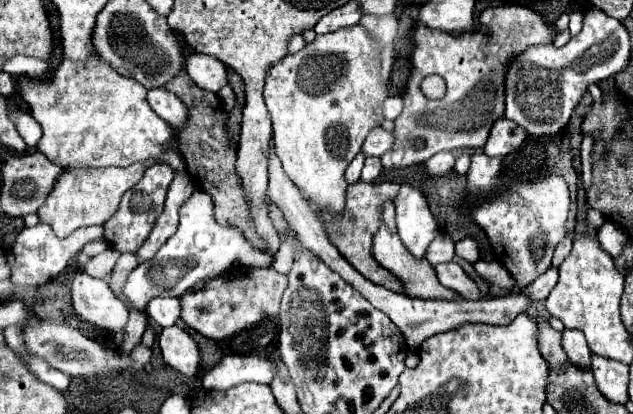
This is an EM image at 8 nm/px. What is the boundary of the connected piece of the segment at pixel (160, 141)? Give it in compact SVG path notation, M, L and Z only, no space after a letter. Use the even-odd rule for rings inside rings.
M92 55L92 63L68 63L68 59L62 59L56 71L50 73L50 79L46 79L48 83L28 77L18 77L16 81L24 101L30 105L32 117L42 125L44 131L36 147L54 163L60 163L68 169L100 169L154 159L156 163L168 163L174 171L186 173L184 157L176 149L170 149L170 143L174 139L172 127L150 109L146 101L146 87L136 83L136 79L116 75L116 71L112 71L112 67L108 67L108 63L104 63L98 55Z

